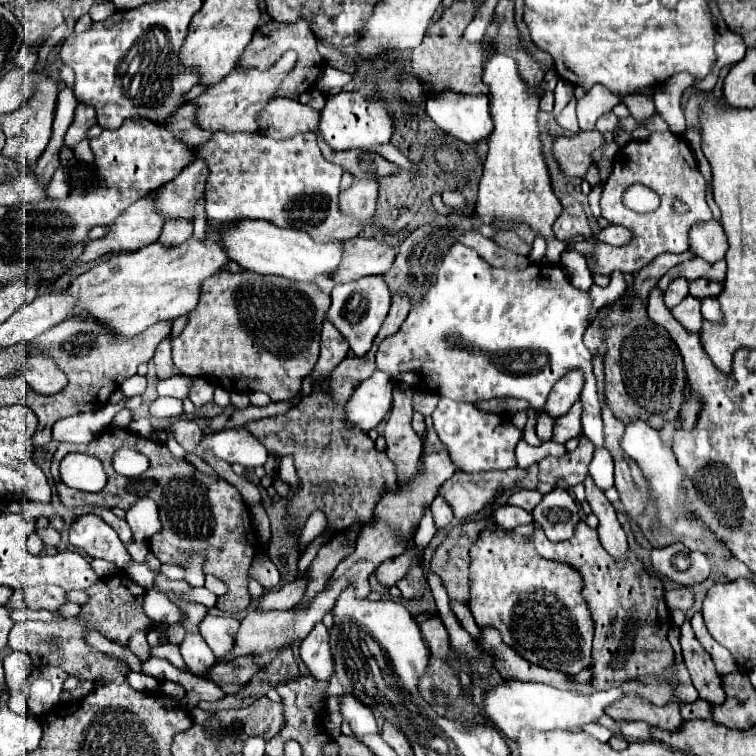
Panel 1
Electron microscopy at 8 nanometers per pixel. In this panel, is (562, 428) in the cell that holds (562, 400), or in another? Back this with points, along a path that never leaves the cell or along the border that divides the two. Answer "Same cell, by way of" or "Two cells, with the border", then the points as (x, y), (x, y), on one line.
Two cells, with the border (555, 419), (568, 413), (569, 409), (580, 400)

